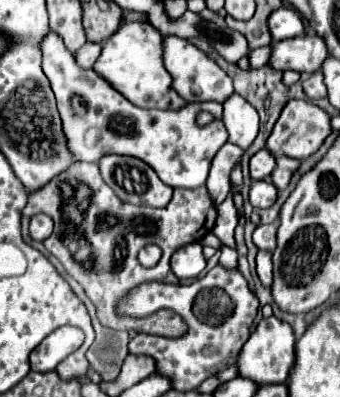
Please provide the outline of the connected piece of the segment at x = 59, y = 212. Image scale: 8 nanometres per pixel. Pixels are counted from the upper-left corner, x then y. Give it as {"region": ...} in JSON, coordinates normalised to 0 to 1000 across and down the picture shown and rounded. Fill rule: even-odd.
{"region":[[[229,411],[206,421],[206,431],[159,446],[135,471],[82,491],[82,516],[65,529],[65,542],[94,547],[97,537],[141,537],[159,552],[159,592],[129,607],[129,622],[171,647],[188,678],[247,723],[253,743],[282,768],[288,804],[306,824],[365,834],[394,829],[406,839],[482,849],[535,849],[547,839],[553,824],[541,804],[506,783],[471,783],[418,804],[359,804],[341,793],[341,763],[359,738],[382,733],[418,708],[465,703],[506,715],[526,710],[500,683],[506,637],[559,607],[576,607],[582,592],[606,592],[606,582],[618,582],[635,562],[635,526],[606,471],[512,476],[506,506],[476,526],[382,516],[359,511],[306,461],[288,411]],[[435,612],[453,612],[482,632],[471,662],[447,678],[418,673],[400,652],[412,622]]]}

